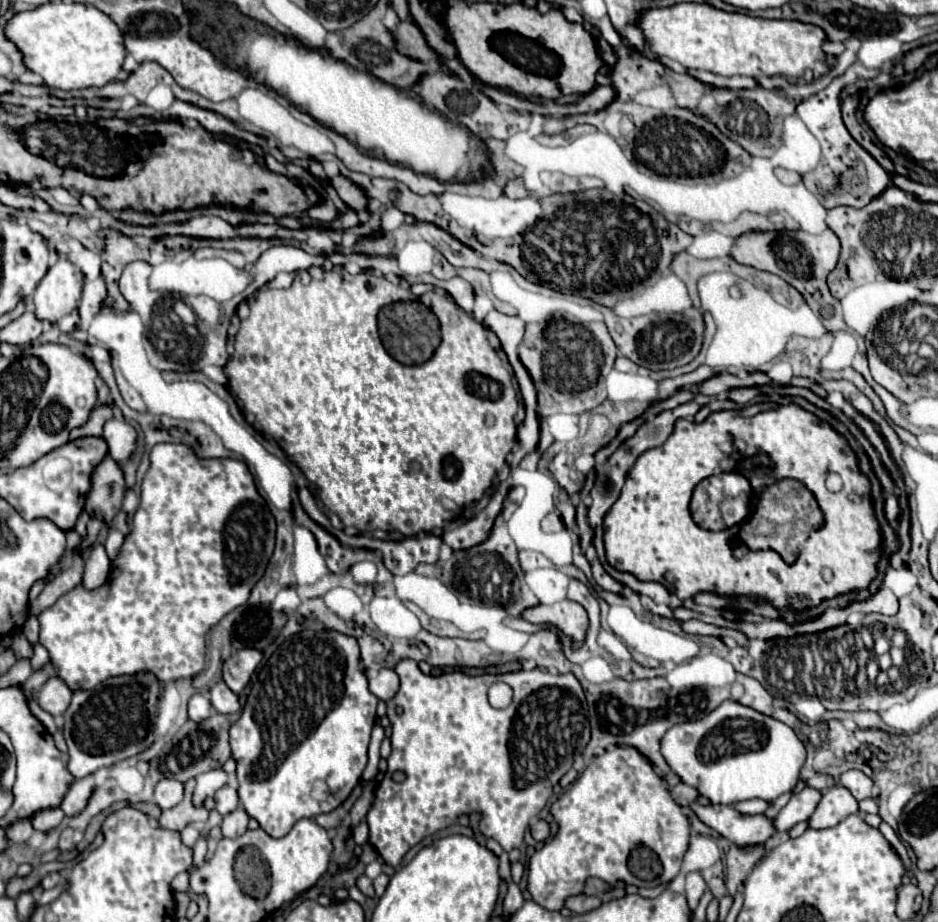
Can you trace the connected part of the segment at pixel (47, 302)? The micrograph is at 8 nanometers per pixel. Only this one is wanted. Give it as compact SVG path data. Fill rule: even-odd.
M59 256L57 264L49 268L33 294L37 318L57 322L65 314L69 314L81 298L81 288L81 270L67 256Z

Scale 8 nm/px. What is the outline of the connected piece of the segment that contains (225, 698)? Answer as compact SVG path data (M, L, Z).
M217 682L209 690L209 700L211 700L213 708L219 714L233 714L233 712L239 712L241 710L241 704L239 704L237 694L225 682Z

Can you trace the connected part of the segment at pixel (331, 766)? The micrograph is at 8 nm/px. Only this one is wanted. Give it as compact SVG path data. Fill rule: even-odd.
M323 626L301 630L287 638L259 668L243 714L231 728L231 750L237 762L239 800L269 836L285 836L297 820L331 812L351 794L367 764L367 746L375 724L377 702L379 698L371 694L361 666L357 638L337 630ZM315 780L325 780L331 788L331 796L325 802L311 798Z

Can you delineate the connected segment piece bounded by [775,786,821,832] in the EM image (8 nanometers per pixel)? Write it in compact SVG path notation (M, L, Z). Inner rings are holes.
M811 786L793 794L789 804L775 818L777 830L785 832L803 820L809 820L809 816L815 812L819 800L821 800L821 792L817 788L811 788Z

